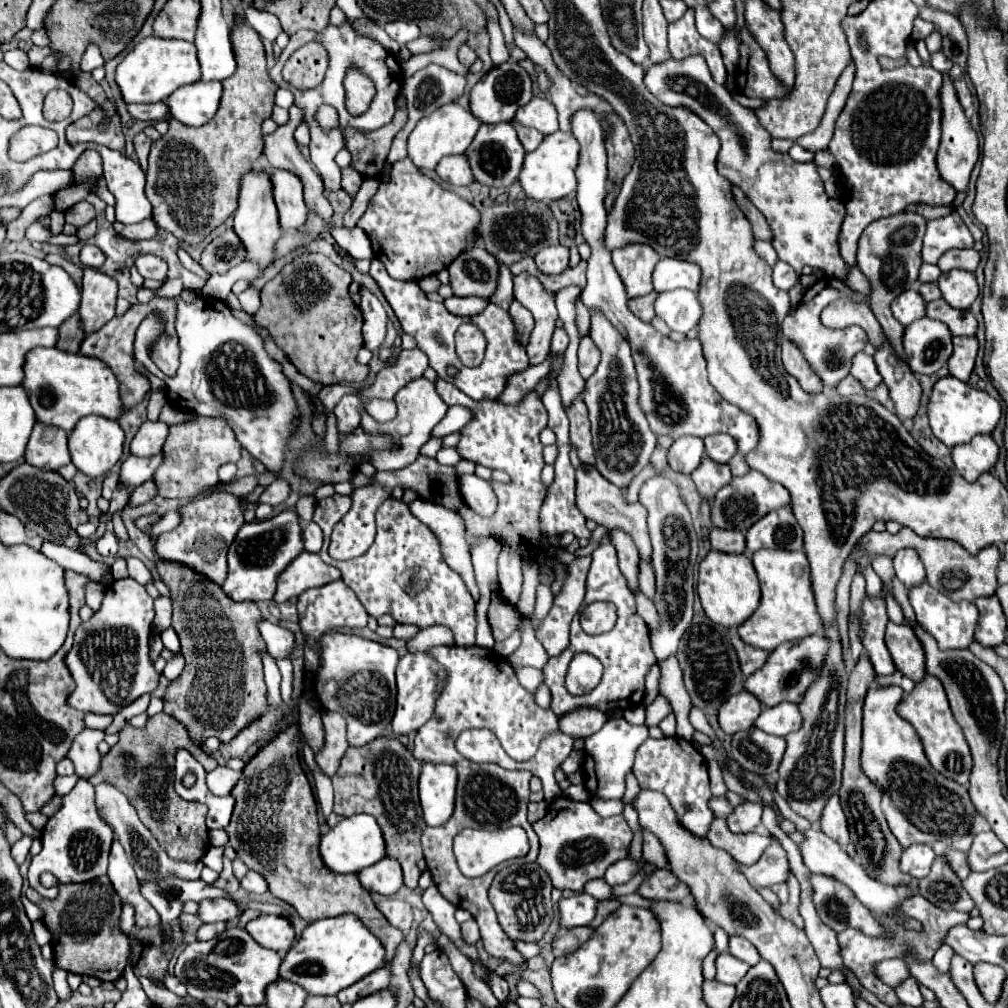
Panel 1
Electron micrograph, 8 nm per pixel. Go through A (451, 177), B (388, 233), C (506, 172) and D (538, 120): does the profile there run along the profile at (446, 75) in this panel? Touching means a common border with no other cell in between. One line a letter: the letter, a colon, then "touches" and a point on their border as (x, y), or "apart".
A: apart
B: touches (398, 159)
C: apart
D: apart

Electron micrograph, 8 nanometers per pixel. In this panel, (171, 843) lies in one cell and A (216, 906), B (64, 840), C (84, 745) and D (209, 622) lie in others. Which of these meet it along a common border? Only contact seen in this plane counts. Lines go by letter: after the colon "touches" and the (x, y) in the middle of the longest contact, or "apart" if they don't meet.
A: apart
B: touches (90, 783)
C: touches (97, 770)
D: touches (183, 725)

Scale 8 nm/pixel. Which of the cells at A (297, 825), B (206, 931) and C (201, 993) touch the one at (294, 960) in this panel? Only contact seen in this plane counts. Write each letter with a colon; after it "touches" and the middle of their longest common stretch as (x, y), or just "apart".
A: touches (362, 924)
B: apart
C: touches (279, 966)

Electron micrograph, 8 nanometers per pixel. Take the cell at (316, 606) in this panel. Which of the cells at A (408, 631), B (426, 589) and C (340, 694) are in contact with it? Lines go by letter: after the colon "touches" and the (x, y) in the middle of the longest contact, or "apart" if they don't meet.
A: apart
B: touches (356, 596)
C: touches (327, 632)

